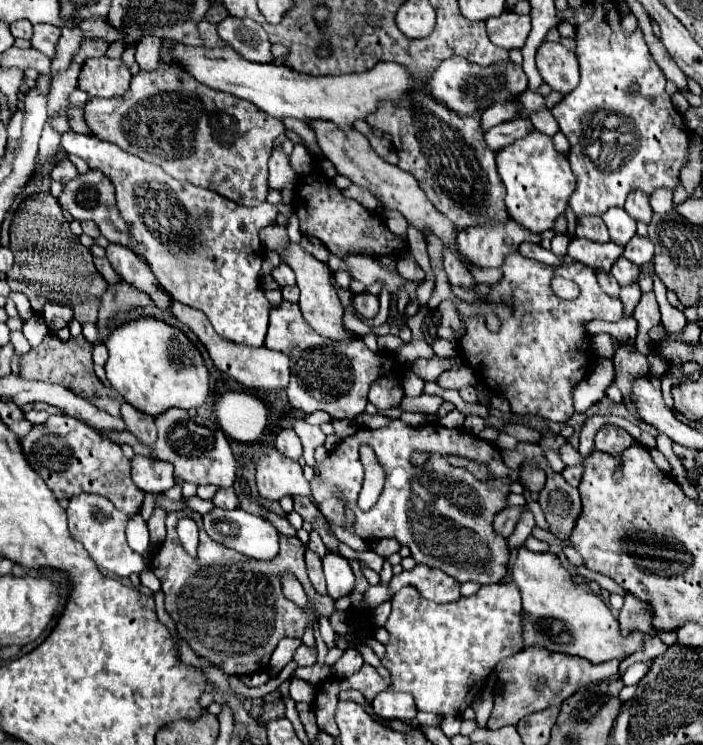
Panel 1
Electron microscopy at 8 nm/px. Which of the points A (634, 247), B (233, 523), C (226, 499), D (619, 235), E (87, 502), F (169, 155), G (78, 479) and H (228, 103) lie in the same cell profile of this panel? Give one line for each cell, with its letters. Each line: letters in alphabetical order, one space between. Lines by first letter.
A
B
C
D
E
F H
G

